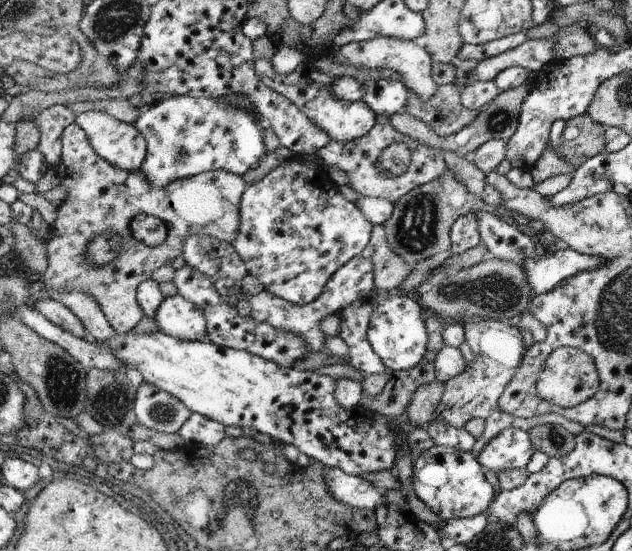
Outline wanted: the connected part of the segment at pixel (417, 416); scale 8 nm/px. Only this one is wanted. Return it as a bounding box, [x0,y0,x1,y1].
[405,379,443,428]

